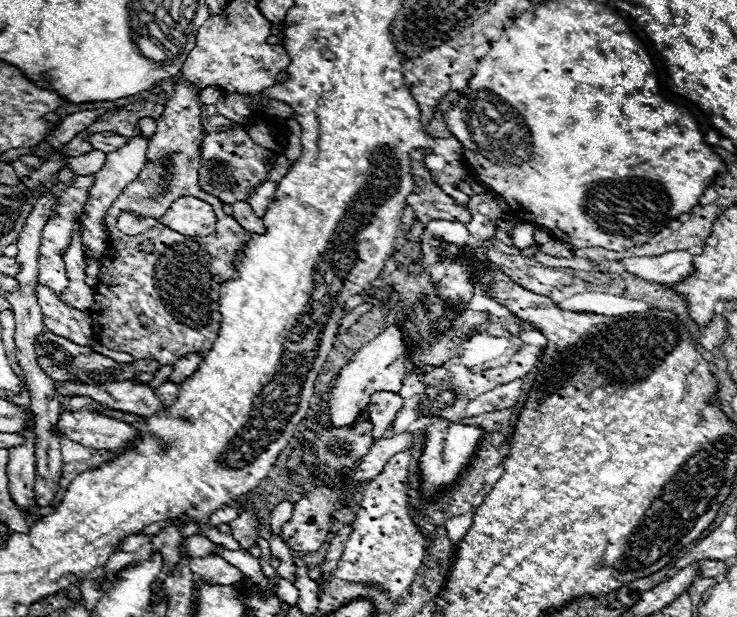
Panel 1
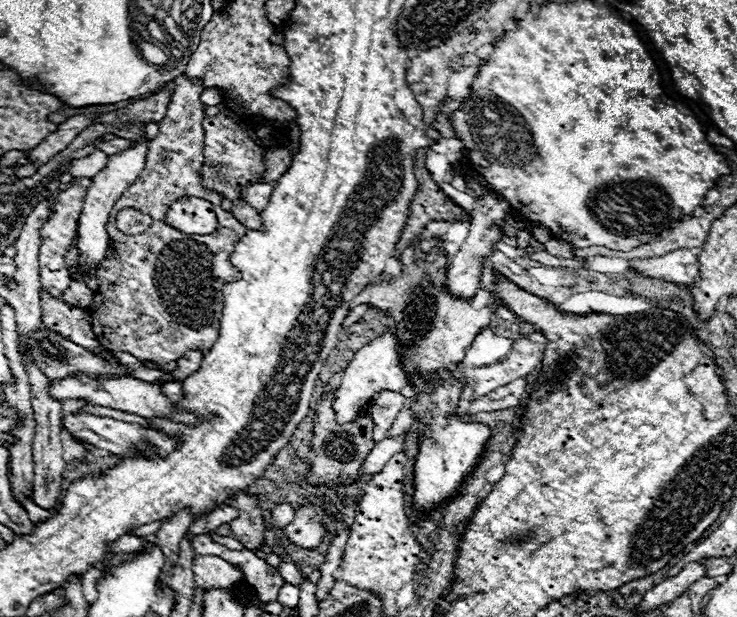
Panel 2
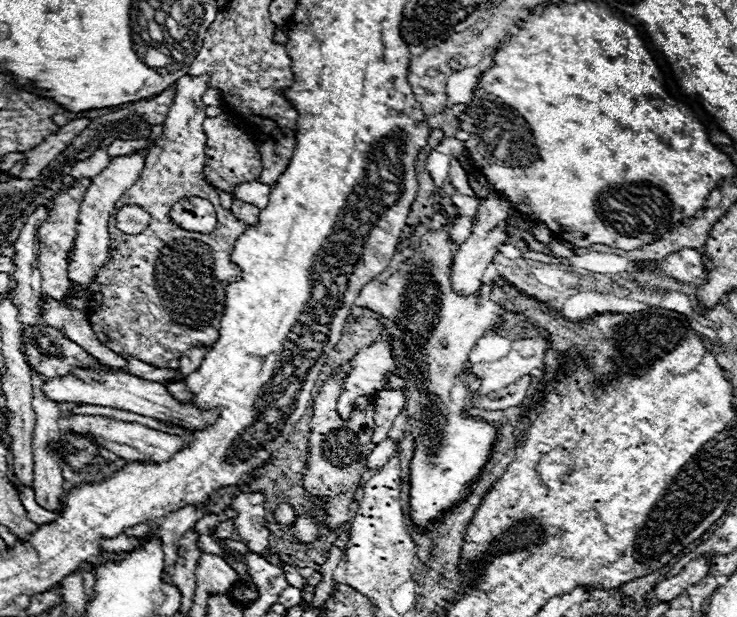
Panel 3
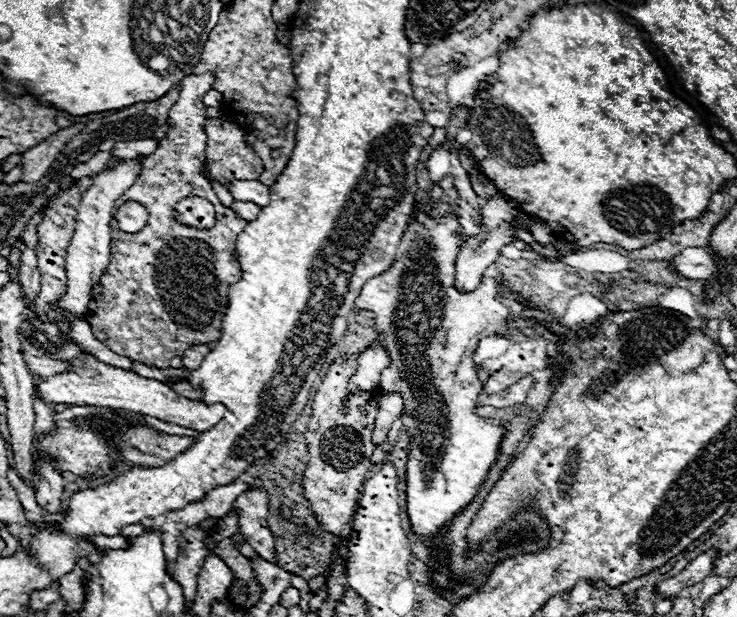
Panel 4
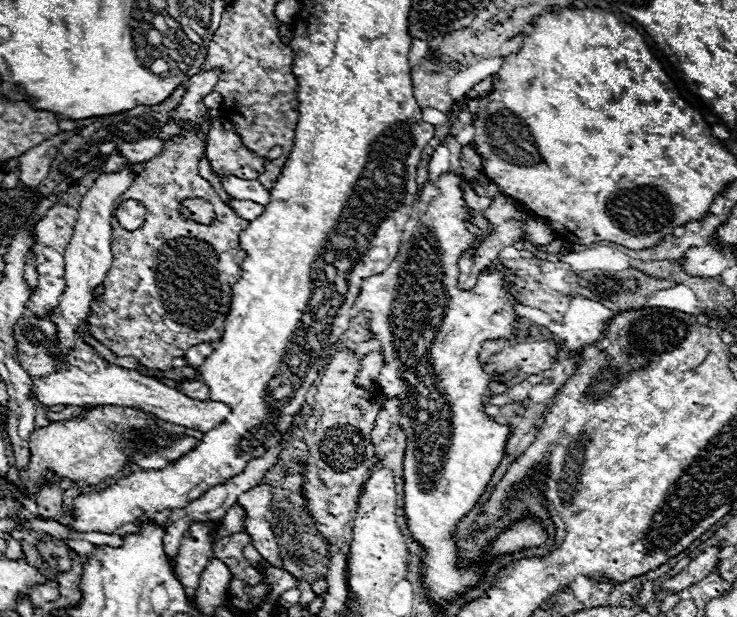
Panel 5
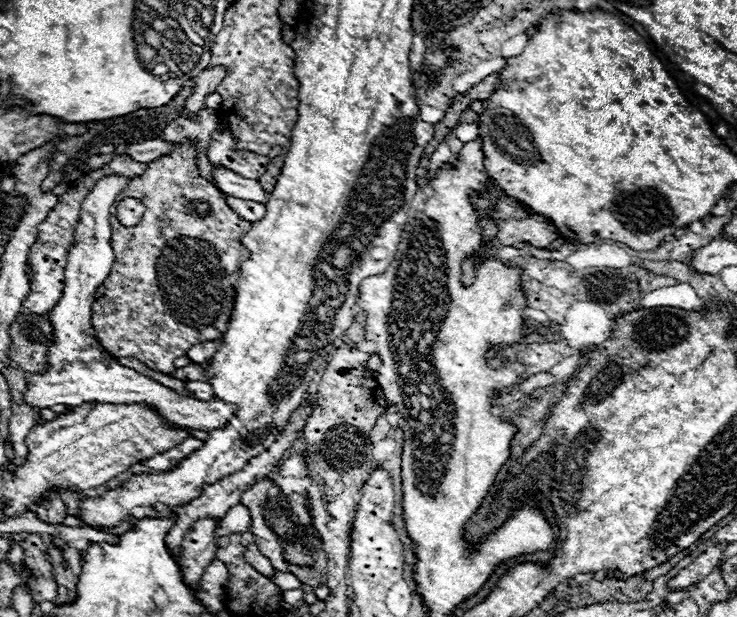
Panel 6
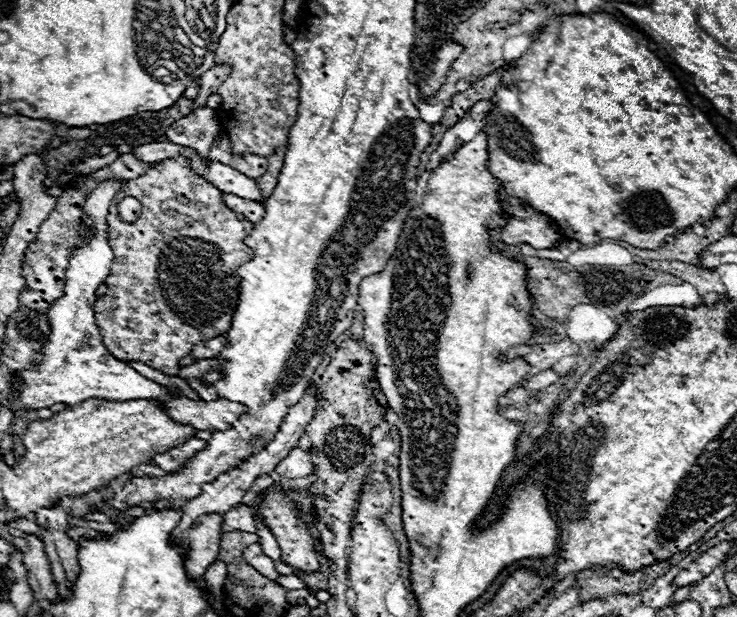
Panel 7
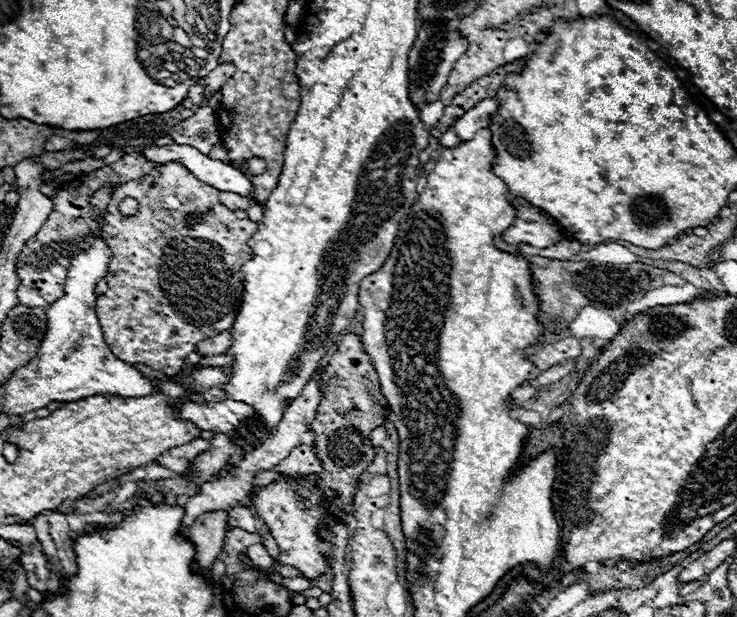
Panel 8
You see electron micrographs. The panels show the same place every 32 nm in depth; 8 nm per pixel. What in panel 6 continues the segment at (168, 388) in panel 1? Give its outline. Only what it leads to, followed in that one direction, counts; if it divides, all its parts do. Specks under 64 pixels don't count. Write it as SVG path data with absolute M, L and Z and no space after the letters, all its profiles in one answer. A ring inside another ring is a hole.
M188 382L188 388L194 392L196 398L200 400L214 400L214 392L212 392L212 386L206 384L206 382Z

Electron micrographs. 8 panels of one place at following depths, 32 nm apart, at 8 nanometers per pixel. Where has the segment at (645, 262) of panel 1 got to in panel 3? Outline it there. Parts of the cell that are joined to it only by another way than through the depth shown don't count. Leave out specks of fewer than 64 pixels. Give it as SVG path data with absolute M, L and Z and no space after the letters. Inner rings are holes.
M684 248L676 254L666 256L664 260L658 260L658 264L662 266L662 270L678 280L684 282L696 282L696 280L704 280L706 278L706 270L704 270L704 260L702 260L702 250L694 250L694 248Z

